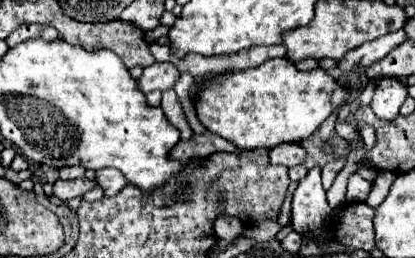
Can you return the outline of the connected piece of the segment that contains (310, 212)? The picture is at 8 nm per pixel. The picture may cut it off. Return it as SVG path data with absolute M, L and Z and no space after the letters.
M316 165L298 183L292 197L292 227L298 233L316 233L330 221L330 205L320 181L322 169Z

